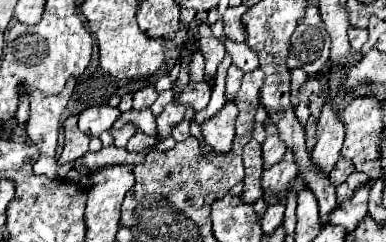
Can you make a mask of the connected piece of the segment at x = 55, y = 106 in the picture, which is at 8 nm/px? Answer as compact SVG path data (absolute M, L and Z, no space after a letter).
M70 78L60 94L42 94L40 90L30 94L30 120L26 122L28 138L40 148L40 158L34 164L36 174L48 178L60 178L58 158L56 158L56 140L60 132L60 116L72 96L76 78Z

